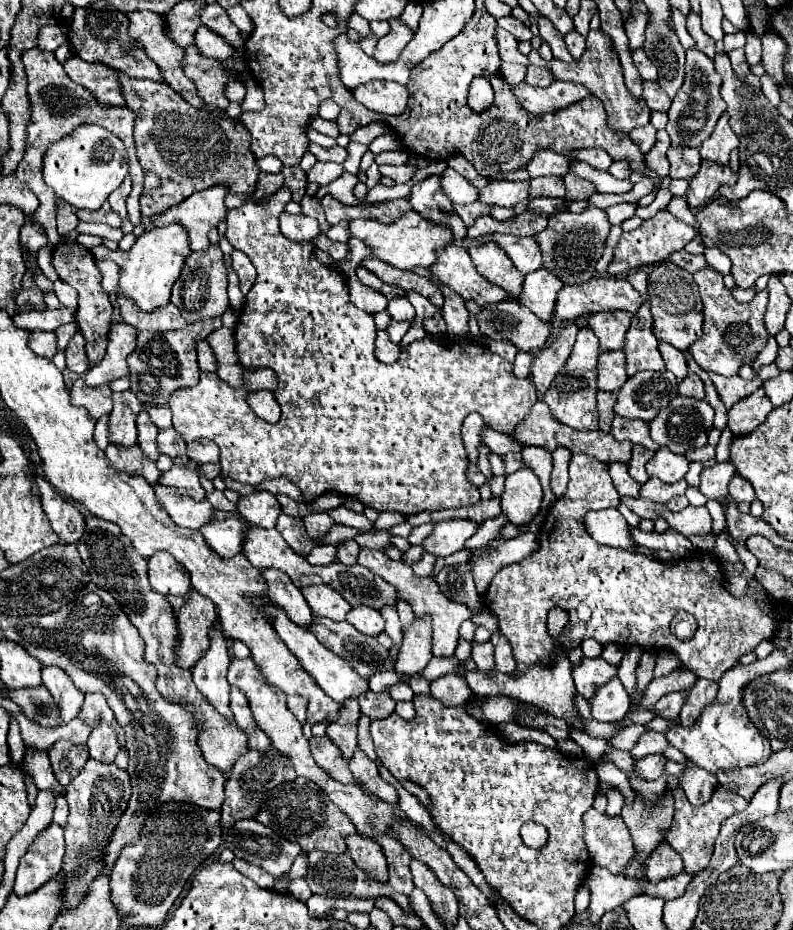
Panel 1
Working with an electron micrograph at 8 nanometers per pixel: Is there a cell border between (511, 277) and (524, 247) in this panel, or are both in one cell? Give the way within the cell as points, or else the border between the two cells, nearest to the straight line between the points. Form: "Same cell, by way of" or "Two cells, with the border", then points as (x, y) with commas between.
Two cells, with the border (468, 249), (475, 245), (485, 245), (487, 241), (497, 242), (502, 246), (507, 257), (510, 257), (514, 266), (525, 275)

